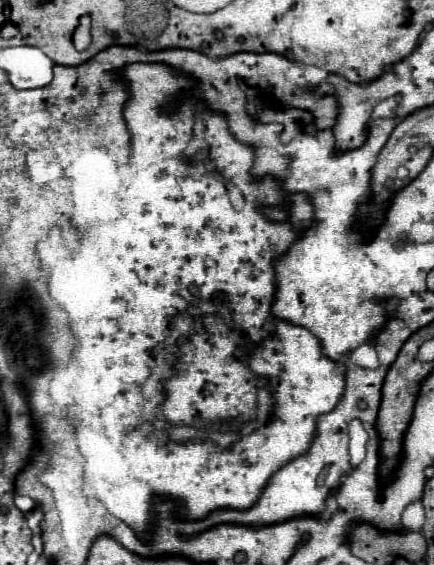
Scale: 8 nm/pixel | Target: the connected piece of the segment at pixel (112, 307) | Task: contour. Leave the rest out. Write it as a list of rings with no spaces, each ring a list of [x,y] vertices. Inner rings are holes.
[[[132,63],[132,65],[128,65],[128,67],[126,67],[126,69],[124,69],[124,77],[126,77],[126,81],[130,81],[130,99],[128,99],[128,103],[126,103],[126,105],[128,105],[128,107],[124,107],[124,119],[126,119],[126,123],[128,123],[128,129],[130,129],[130,135],[132,135],[132,145],[130,145],[130,157],[128,157],[128,161],[126,161],[126,163],[124,163],[124,165],[122,165],[122,167],[124,167],[124,179],[120,179],[120,183],[116,183],[116,187],[108,187],[108,191],[104,191],[104,195],[96,195],[96,199],[92,199],[92,203],[84,203],[84,207],[76,207],[76,211],[68,211],[68,215],[60,215],[60,223],[56,223],[56,227],[52,227],[52,231],[56,231],[56,243],[52,243],[52,255],[46,255],[46,257],[44,257],[44,263],[36,263],[36,267],[32,267],[32,283],[28,283],[28,287],[24,287],[24,289],[26,289],[26,291],[28,291],[28,293],[30,293],[30,295],[32,295],[32,301],[34,301],[34,305],[36,305],[36,309],[38,309],[38,313],[42,313],[42,317],[44,317],[44,327],[42,327],[42,331],[40,331],[40,337],[38,337],[38,343],[40,343],[40,347],[42,347],[42,351],[44,351],[44,359],[46,359],[46,363],[48,363],[48,369],[44,369],[44,371],[40,371],[40,373],[36,373],[36,375],[32,375],[32,377],[30,377],[30,379],[32,379],[32,381],[30,381],[30,403],[32,403],[32,407],[34,407],[34,411],[40,411],[40,407],[42,407],[42,425],[44,425],[44,427],[42,427],[42,429],[46,429],[46,437],[48,437],[48,441],[50,441],[50,443],[52,443],[52,459],[50,459],[50,467],[48,467],[48,469],[44,469],[44,471],[40,471],[40,473],[38,473],[38,479],[40,479],[40,481],[42,481],[42,483],[44,483],[44,485],[46,485],[46,487],[50,487],[50,489],[52,489],[52,493],[60,493],[60,495],[58,495],[58,497],[60,497],[60,499],[70,499],[70,497],[74,497],[74,499],[76,499],[76,493],[80,493],[80,487],[82,487],[82,489],[84,489],[84,493],[86,493],[86,495],[92,495],[92,497],[98,497],[98,499],[100,499],[100,501],[102,501],[102,503],[104,503],[104,505],[106,505],[106,509],[108,509],[108,513],[112,513],[112,515],[114,515],[114,517],[118,517],[118,519],[122,519],[122,521],[124,521],[124,523],[126,523],[126,525],[130,525],[130,527],[132,527],[132,529],[134,529],[134,531],[136,531],[136,535],[138,535],[138,537],[142,537],[142,539],[144,539],[144,537],[148,537],[148,527],[150,527],[150,517],[152,517],[152,495],[160,495],[160,497],[168,497],[168,499],[178,499],[178,501],[180,501],[180,505],[182,505],[182,509],[180,509],[180,517],[184,517],[184,519],[202,519],[202,517],[206,517],[206,515],[208,515],[208,513],[210,513],[210,511],[214,511],[214,509],[248,509],[248,507],[252,507],[252,505],[254,505],[254,503],[256,503],[256,499],[258,499],[258,497],[260,497],[260,491],[262,491],[262,489],[264,489],[264,485],[266,485],[266,483],[268,483],[268,479],[270,479],[270,475],[272,475],[272,473],[276,473],[276,471],[278,471],[278,469],[280,469],[280,467],[282,467],[282,465],[284,465],[284,463],[288,463],[288,461],[290,461],[290,459],[294,459],[294,457],[298,457],[298,455],[302,455],[302,453],[304,453],[304,451],[306,451],[306,449],[308,449],[308,445],[310,445],[310,441],[312,441],[312,435],[314,435],[314,425],[316,425],[316,417],[318,417],[318,415],[322,415],[322,413],[328,413],[328,411],[332,411],[332,409],[334,409],[334,407],[336,407],[336,403],[338,403],[338,401],[340,401],[340,397],[342,397],[342,393],[344,393],[344,375],[332,375],[332,367],[330,367],[330,359],[328,359],[328,357],[324,357],[324,355],[322,355],[322,349],[320,349],[320,341],[318,341],[318,339],[316,339],[316,337],[314,337],[314,335],[312,335],[312,333],[310,333],[310,331],[308,331],[308,329],[302,329],[302,327],[296,327],[296,325],[290,325],[290,323],[288,323],[288,327],[286,327],[286,323],[278,323],[278,327],[276,327],[276,337],[278,337],[278,339],[276,339],[276,345],[274,345],[274,339],[271,339],[271,338],[266,338],[266,337],[268,337],[268,333],[266,333],[266,331],[264,331],[264,329],[262,329],[262,327],[264,327],[264,325],[266,325],[266,321],[268,321],[268,317],[270,317],[270,305],[272,305],[272,299],[274,299],[274,271],[272,271],[272,259],[274,259],[274,257],[280,257],[280,255],[284,255],[284,253],[286,253],[286,251],[288,251],[288,247],[290,247],[290,245],[292,245],[292,243],[294,243],[294,239],[296,239],[296,237],[298,237],[298,231],[302,231],[302,229],[304,229],[304,227],[308,227],[308,225],[310,225],[310,221],[312,221],[312,205],[310,205],[310,203],[308,203],[308,197],[306,197],[306,195],[284,195],[284,193],[282,193],[282,187],[280,187],[280,183],[278,183],[278,181],[274,181],[274,179],[270,179],[270,177],[266,177],[266,179],[262,179],[262,181],[256,181],[256,183],[254,183],[254,181],[252,181],[252,177],[250,177],[250,167],[252,167],[252,161],[254,161],[254,155],[252,155],[252,149],[250,149],[250,147],[248,147],[248,145],[242,145],[242,143],[240,143],[240,141],[236,141],[236,139],[234,139],[234,135],[232,135],[232,133],[230,133],[230,131],[228,131],[228,125],[226,125],[226,119],[224,119],[224,115],[212,115],[212,117],[208,117],[208,115],[200,115],[200,119],[202,119],[202,125],[204,125],[204,141],[206,141],[206,149],[204,149],[204,155],[206,155],[206,163],[208,163],[208,173],[206,173],[206,175],[204,175],[204,177],[202,177],[202,179],[198,179],[198,181],[196,181],[196,179],[190,179],[190,177],[186,177],[186,163],[188,163],[188,161],[186,161],[186,159],[184,159],[184,157],[182,157],[182,153],[184,153],[184,149],[186,149],[186,145],[188,145],[188,141],[190,141],[190,139],[192,139],[192,127],[194,127],[194,105],[192,105],[192,103],[190,103],[190,101],[188,101],[188,99],[184,99],[184,103],[182,103],[182,105],[176,105],[176,101],[178,101],[178,95],[180,95],[180,91],[186,91],[186,89],[188,89],[188,87],[192,87],[192,81],[190,81],[190,79],[188,79],[188,77],[184,77],[184,75],[176,75],[176,71],[174,71],[174,69],[170,69],[170,67],[168,67],[168,65],[162,65],[162,63]],[[284,201],[286,201],[286,203],[290,203],[290,207],[292,207],[292,215],[290,215],[290,219],[288,219],[288,221],[286,221],[286,223],[268,223],[268,221],[266,221],[266,219],[264,219],[264,217],[262,217],[262,213],[258,213],[258,205],[280,205],[280,203],[284,203]],[[190,287],[198,287],[198,295],[194,295],[194,293],[192,293],[192,291],[190,291]],[[207,314],[216,314],[216,315],[218,315],[218,316],[221,316],[221,317],[224,317],[224,320],[225,320],[225,323],[226,323],[226,325],[227,325],[227,326],[228,326],[228,327],[229,327],[229,328],[230,328],[230,329],[228,329],[228,327],[226,327],[226,325],[224,325],[224,321],[222,321],[222,319],[220,319],[220,317],[214,317],[214,315],[208,315],[208,317],[206,317],[206,319],[202,319],[202,321],[198,321],[198,323],[196,323],[196,325],[194,325],[194,329],[192,329],[192,331],[190,331],[190,339],[178,339],[178,349],[180,349],[180,363],[178,363],[178,369],[180,369],[180,373],[178,373],[178,375],[174,375],[174,377],[172,377],[172,379],[170,379],[170,381],[168,381],[168,383],[166,383],[166,391],[168,391],[168,399],[166,399],[166,394],[165,394],[165,392],[164,392],[164,389],[163,389],[163,382],[164,382],[164,380],[168,380],[168,379],[169,379],[169,377],[170,377],[170,376],[171,376],[171,375],[173,375],[173,374],[174,374],[174,373],[175,373],[175,372],[176,372],[176,370],[175,370],[175,367],[174,367],[174,366],[175,366],[175,364],[176,364],[176,362],[177,362],[177,357],[176,357],[176,354],[177,354],[177,347],[176,347],[176,345],[175,345],[175,341],[176,341],[176,340],[177,340],[177,338],[178,338],[178,337],[180,337],[180,336],[182,336],[182,335],[186,335],[186,334],[188,334],[188,332],[189,332],[189,330],[190,330],[190,329],[191,329],[191,327],[192,327],[192,324],[193,324],[193,322],[194,322],[194,320],[195,320],[195,318],[196,318],[196,317],[198,317],[198,316],[201,316],[201,315],[207,315]],[[232,319],[234,319],[234,323],[236,323],[236,327],[238,327],[238,329],[240,329],[240,331],[242,331],[242,333],[244,333],[244,337],[246,337],[246,339],[247,339],[247,340],[248,340],[248,341],[249,341],[249,342],[250,342],[250,343],[251,343],[251,344],[252,344],[252,345],[253,345],[253,347],[256,347],[256,353],[254,353],[254,356],[251,356],[251,360],[249,360],[249,367],[250,367],[250,369],[251,369],[251,371],[252,371],[252,372],[253,372],[253,374],[254,374],[254,375],[255,375],[255,376],[258,376],[258,375],[259,375],[259,376],[262,376],[262,377],[264,377],[264,379],[265,379],[265,380],[266,380],[266,384],[265,384],[265,385],[263,385],[263,386],[262,386],[262,387],[261,387],[261,388],[263,388],[263,387],[269,387],[269,385],[275,385],[275,387],[274,387],[274,392],[273,392],[273,395],[274,395],[274,397],[275,397],[275,398],[276,398],[276,399],[270,399],[270,398],[269,398],[269,397],[268,397],[268,394],[270,394],[270,393],[267,393],[267,398],[259,398],[259,403],[258,403],[258,407],[257,407],[257,415],[256,415],[256,387],[258,387],[258,385],[260,385],[260,383],[262,383],[262,381],[258,381],[258,379],[254,379],[254,377],[252,377],[252,373],[250,373],[250,369],[246,369],[246,367],[244,367],[244,365],[242,365],[242,363],[244,363],[244,362],[248,362],[248,361],[247,361],[247,360],[248,360],[248,358],[249,358],[249,356],[248,356],[248,355],[243,355],[243,353],[248,353],[248,352],[249,352],[249,350],[247,350],[247,345],[244,345],[244,346],[240,346],[240,347],[239,347],[239,351],[240,351],[240,353],[242,353],[242,355],[240,355],[240,356],[239,356],[239,361],[238,361],[238,359],[236,359],[236,355],[238,355],[238,345],[240,345],[240,343],[242,343],[242,337],[240,337],[240,335],[238,335],[238,331],[230,331],[230,330],[232,330],[232,329],[233,329],[233,328],[234,328],[234,323],[233,323],[233,320],[232,320]],[[262,339],[263,339],[263,349],[260,349],[260,347],[258,347],[258,343],[260,343],[260,341],[262,341]],[[163,403],[164,403],[164,407],[162,407],[162,411],[160,411],[160,415],[162,415],[162,417],[164,417],[164,419],[168,419],[168,421],[170,421],[170,423],[174,423],[174,425],[178,425],[178,423],[186,423],[186,425],[188,425],[188,426],[184,426],[184,425],[180,425],[180,426],[175,426],[175,427],[173,427],[173,426],[172,426],[172,425],[170,425],[170,424],[169,424],[169,423],[168,423],[168,422],[167,422],[167,421],[165,421],[165,420],[163,420],[163,419],[158,419],[158,418],[157,418],[157,416],[156,416],[156,414],[157,414],[157,411],[158,411],[158,409],[159,409],[159,408],[160,408],[160,407],[161,407],[161,406],[162,406],[162,405],[163,405]],[[256,418],[258,418],[258,419],[260,419],[260,423],[250,423],[250,424],[248,424],[248,425],[247,425],[247,426],[246,426],[246,429],[245,429],[245,430],[243,430],[243,431],[242,431],[242,432],[240,432],[240,433],[239,433],[239,434],[237,434],[237,433],[233,433],[233,432],[236,432],[236,431],[238,431],[238,430],[241,430],[241,429],[242,429],[242,428],[243,428],[243,426],[244,426],[244,425],[245,425],[245,424],[246,424],[246,423],[248,423],[248,422],[255,422],[255,421],[256,421]],[[206,433],[207,433],[207,436],[208,436],[208,437],[206,437],[206,439],[202,439],[202,441],[192,441],[192,439],[193,439],[193,440],[196,440],[196,439],[198,439],[198,434],[206,434]]]

